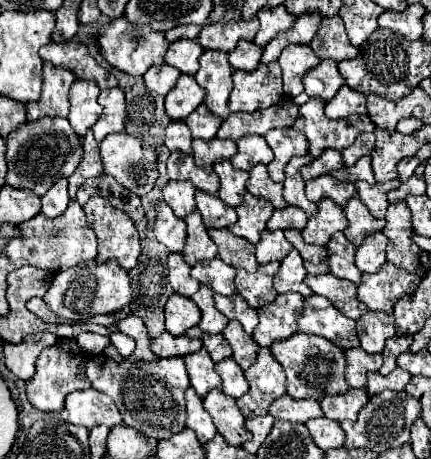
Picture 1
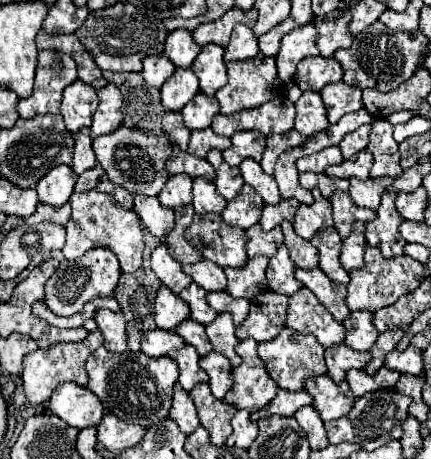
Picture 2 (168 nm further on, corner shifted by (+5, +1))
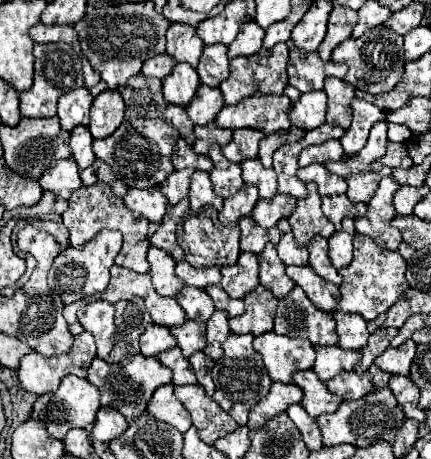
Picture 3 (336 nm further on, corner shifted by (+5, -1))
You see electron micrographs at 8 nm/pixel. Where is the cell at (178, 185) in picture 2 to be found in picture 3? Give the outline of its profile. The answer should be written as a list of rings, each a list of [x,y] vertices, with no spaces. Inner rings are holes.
[[[174,170],[162,184],[162,194],[168,198],[170,204],[178,204],[182,198],[188,198],[190,192],[190,178],[192,178],[192,170]]]

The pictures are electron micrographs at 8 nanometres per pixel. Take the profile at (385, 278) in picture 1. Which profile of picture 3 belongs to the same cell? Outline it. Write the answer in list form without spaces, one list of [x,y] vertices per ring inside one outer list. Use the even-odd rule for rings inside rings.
[[[356,234],[354,238],[354,260],[340,270],[342,284],[340,284],[340,302],[336,310],[342,312],[354,312],[364,316],[366,320],[374,320],[378,314],[386,312],[410,286],[406,280],[406,262],[398,252],[390,252],[384,248],[378,248],[374,240],[368,236]]]

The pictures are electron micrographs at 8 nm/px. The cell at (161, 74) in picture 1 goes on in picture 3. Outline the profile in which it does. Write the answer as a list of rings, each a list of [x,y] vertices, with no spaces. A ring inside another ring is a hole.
[[[158,54],[158,56],[150,58],[150,60],[146,60],[146,64],[142,66],[142,74],[148,76],[148,78],[162,80],[162,78],[166,78],[174,70],[174,66],[176,66],[176,60],[172,56]]]

